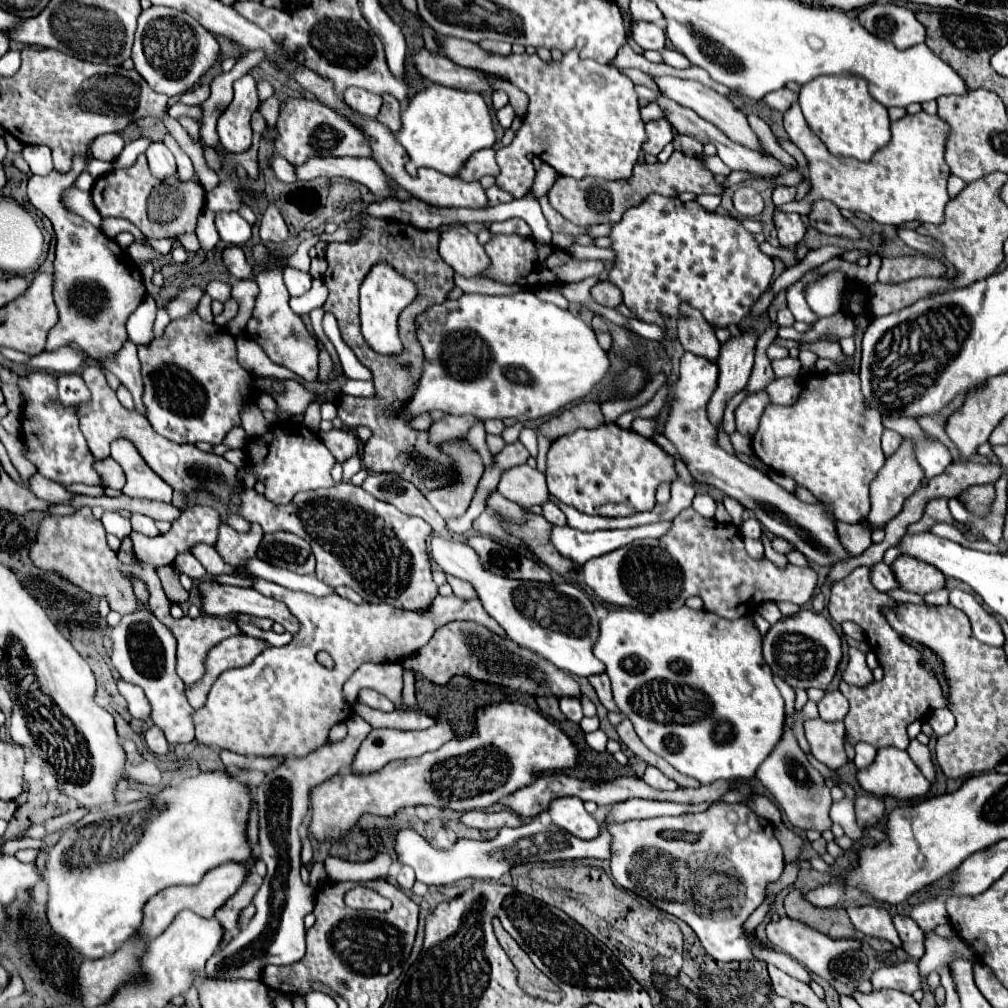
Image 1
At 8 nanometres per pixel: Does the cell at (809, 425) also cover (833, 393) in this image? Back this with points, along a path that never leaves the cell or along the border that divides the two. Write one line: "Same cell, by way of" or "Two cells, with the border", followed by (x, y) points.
Same cell, by way of (811, 414), (827, 406)

